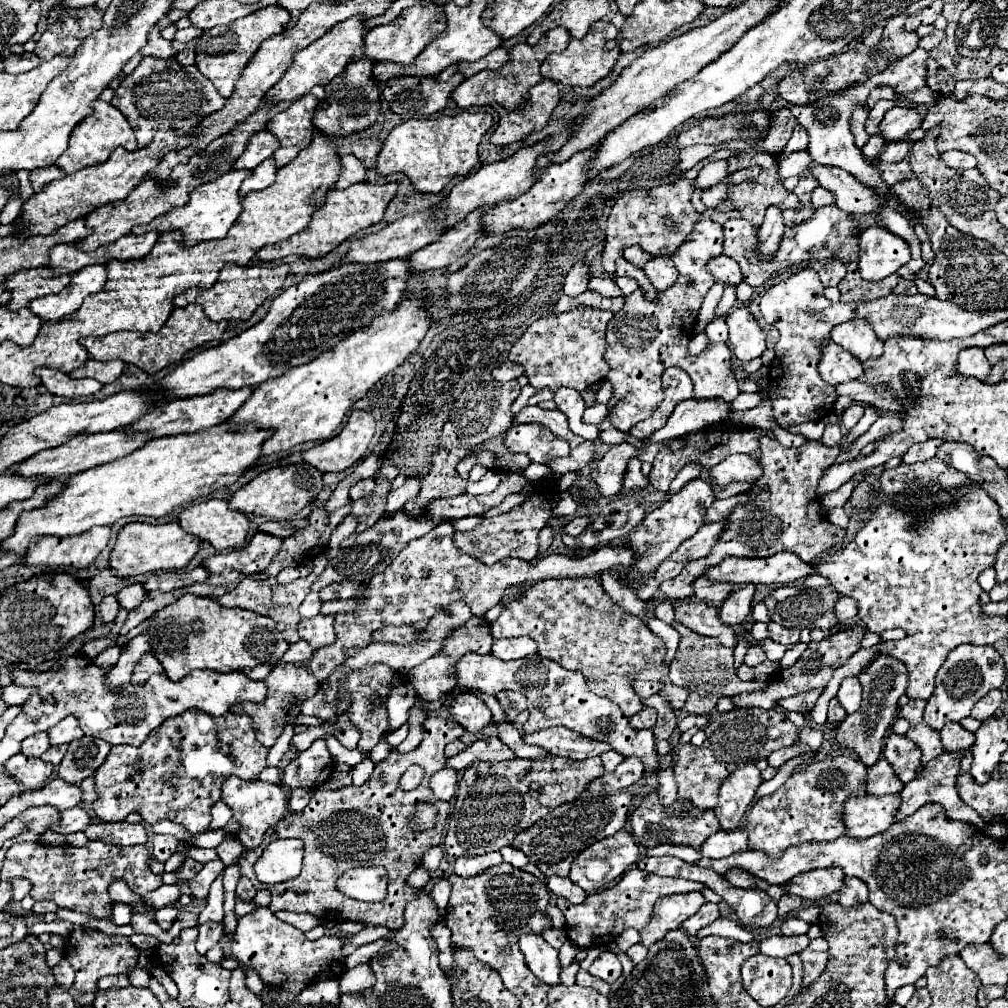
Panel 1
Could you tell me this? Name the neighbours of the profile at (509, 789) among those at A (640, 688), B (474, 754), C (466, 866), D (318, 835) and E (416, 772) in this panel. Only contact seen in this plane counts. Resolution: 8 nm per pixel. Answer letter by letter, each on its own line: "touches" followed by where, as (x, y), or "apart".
A: apart
B: touches (487, 761)
C: touches (475, 855)
D: touches (446, 826)
E: apart

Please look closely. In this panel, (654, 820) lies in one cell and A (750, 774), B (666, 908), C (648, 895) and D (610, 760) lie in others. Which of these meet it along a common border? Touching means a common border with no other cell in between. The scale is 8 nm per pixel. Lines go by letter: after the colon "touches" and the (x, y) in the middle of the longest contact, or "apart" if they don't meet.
A: touches (717, 818)
B: apart
C: apart
D: apart

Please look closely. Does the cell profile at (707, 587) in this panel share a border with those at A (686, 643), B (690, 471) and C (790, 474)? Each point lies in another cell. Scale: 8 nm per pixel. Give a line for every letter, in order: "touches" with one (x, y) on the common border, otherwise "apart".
A: apart
B: apart
C: touches (693, 584)

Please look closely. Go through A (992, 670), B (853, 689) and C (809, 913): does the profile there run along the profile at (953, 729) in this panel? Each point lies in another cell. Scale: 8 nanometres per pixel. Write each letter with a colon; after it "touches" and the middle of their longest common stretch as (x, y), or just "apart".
A: touches (949, 721)
B: apart
C: apart

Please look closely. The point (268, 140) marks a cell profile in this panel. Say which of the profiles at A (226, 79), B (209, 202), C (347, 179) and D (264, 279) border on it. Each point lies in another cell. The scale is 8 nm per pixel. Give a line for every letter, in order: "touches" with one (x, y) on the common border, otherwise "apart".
A: apart
B: touches (242, 169)
C: apart
D: apart

